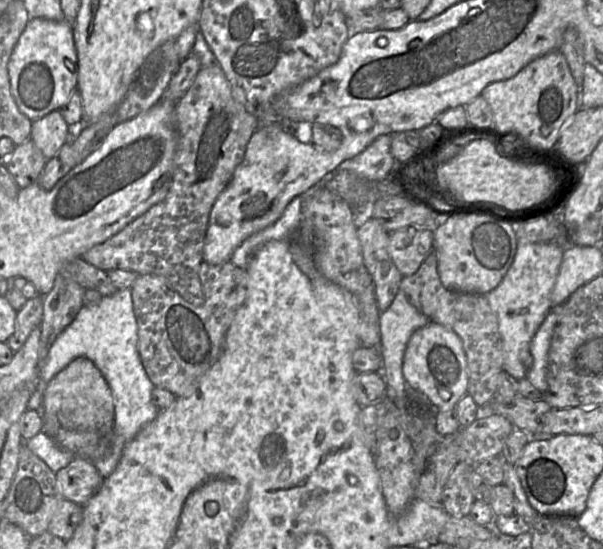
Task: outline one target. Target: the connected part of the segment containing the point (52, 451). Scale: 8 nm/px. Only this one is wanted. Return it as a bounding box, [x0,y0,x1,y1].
[25,432,75,472]

